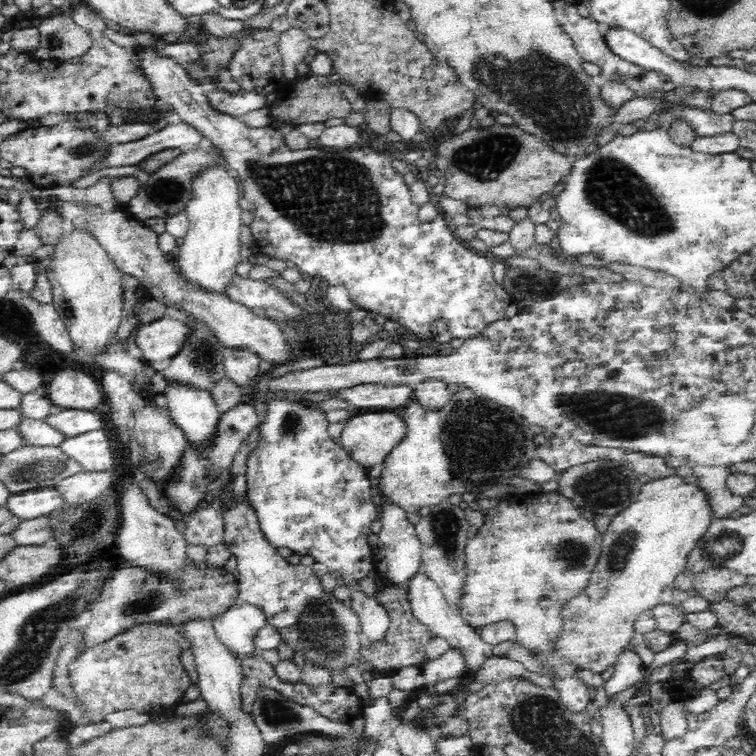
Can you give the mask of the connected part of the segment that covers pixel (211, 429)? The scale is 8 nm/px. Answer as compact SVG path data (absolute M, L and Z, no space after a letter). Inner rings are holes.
M166 379L163 398L170 418L174 421L174 425L182 431L192 450L206 452L210 446L214 445L214 440L218 435L221 412L217 409L210 390L188 385L182 381Z

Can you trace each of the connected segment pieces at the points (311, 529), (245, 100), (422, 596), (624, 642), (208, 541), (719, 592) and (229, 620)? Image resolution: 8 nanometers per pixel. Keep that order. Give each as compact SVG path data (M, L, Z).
M280 395L274 396L274 398L267 399L268 408L266 408L266 414L261 417L262 424L260 424L260 440L256 449L253 450L248 457L246 462L246 497L250 499L250 503L254 505L256 513L258 513L258 521L260 521L260 529L264 533L264 537L272 543L276 548L288 547L296 554L299 555L310 555L314 558L315 562L322 562L328 567L328 571L335 574L338 578L344 580L344 586L349 590L350 596L350 608L355 612L360 621L360 628L366 638L370 641L375 641L385 637L386 631L389 629L389 612L380 606L375 599L375 597L366 594L362 588L360 588L360 580L362 578L368 577L371 570L373 570L373 545L368 541L368 535L371 533L370 526L372 522L376 520L378 516L378 508L372 500L372 484L370 484L370 478L368 477L367 469L365 469L361 464L358 464L356 460L350 458L350 455L344 450L338 443L335 443L330 434L328 434L328 425L331 424L326 417L327 412L320 408L316 407L314 403L311 405L304 405L300 399L296 402L294 400L284 400L280 398Z
M243 90L241 94L232 95L230 92L208 91L208 104L218 112L224 115L230 115L234 118L240 118L249 110L258 110L268 107L271 103L271 97L260 95L254 92Z
M416 572L407 582L407 599L409 600L412 614L426 626L430 627L433 635L438 635L450 643L452 647L462 647L466 653L466 673L474 675L490 656L493 655L493 646L484 641L478 631L464 619L460 619L450 605L445 601L443 592L438 588L434 580L431 580L426 574Z
M676 473L644 483L632 504L611 517L611 523L603 535L598 562L587 580L586 588L562 603L561 629L557 637L549 642L554 661L578 671L590 670L594 674L601 674L615 665L617 656L630 644L637 616L651 611L659 604L673 602L674 579L678 574L686 572L686 555L706 532L710 521L710 507L705 494Z
M208 502L194 509L185 517L186 526L182 528L186 544L200 545L206 550L222 544L225 533L222 509L213 502Z
M715 567L705 573L694 574L693 588L699 596L707 598L710 603L720 602L726 599L728 590L736 586L744 586L746 578L744 574L739 574L734 570Z
M236 603L211 619L211 623L220 642L236 656L238 653L251 653L254 650L254 637L268 623L268 617L260 607L250 603Z

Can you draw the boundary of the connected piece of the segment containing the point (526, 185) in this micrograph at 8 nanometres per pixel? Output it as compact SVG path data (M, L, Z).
M494 123L489 127L469 127L460 134L450 135L438 145L436 150L436 168L444 172L445 185L441 195L461 200L471 208L480 208L484 204L498 206L501 209L513 209L517 206L530 206L540 195L549 193L554 186L563 182L571 173L572 159L558 152L542 138L524 132L516 124L502 125Z

